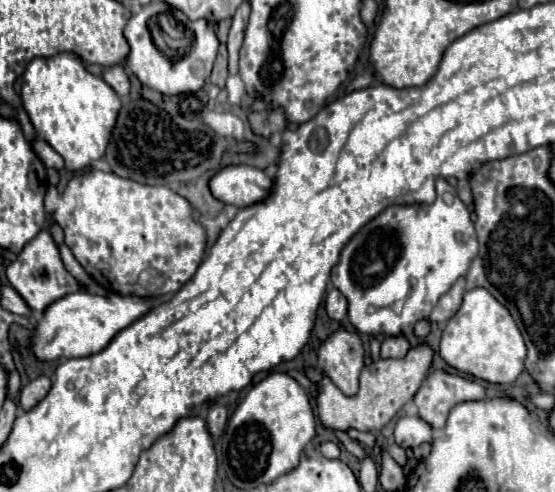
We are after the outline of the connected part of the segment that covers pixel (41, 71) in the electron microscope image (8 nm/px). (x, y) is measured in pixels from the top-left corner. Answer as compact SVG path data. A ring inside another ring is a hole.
M61 52L51 58L31 60L23 72L21 100L39 138L45 140L51 148L55 148L63 156L67 170L83 170L85 166L89 166L89 162L103 158L103 152L109 142L109 132L113 130L117 112L121 108L121 98L101 76L87 72L83 60L77 54Z

